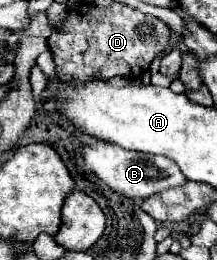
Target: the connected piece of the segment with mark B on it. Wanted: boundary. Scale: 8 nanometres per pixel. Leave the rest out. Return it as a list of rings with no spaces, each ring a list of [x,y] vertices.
[[[95,141],[93,145],[85,145],[85,163],[87,163],[87,169],[93,171],[101,181],[105,181],[113,191],[135,201],[151,197],[171,187],[179,187],[187,181],[181,169],[177,169],[177,163],[169,161],[163,155],[127,151],[127,149],[121,149],[119,145],[111,145],[105,141]]]

